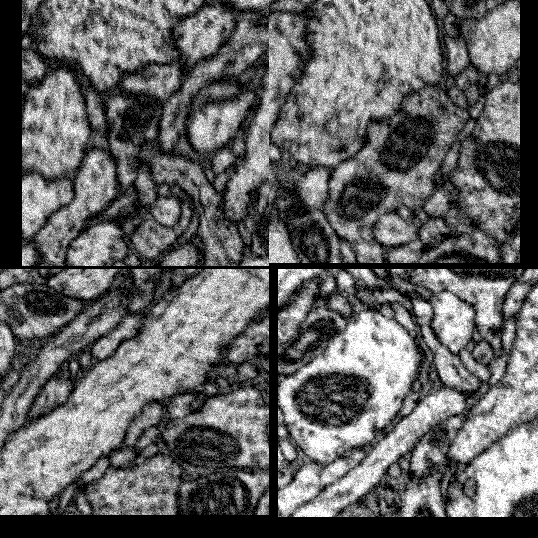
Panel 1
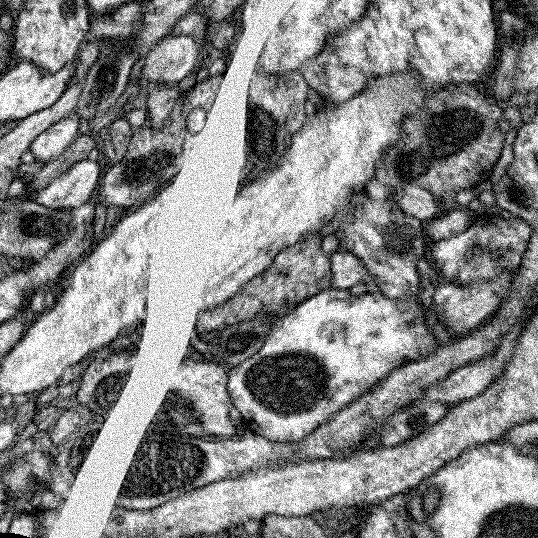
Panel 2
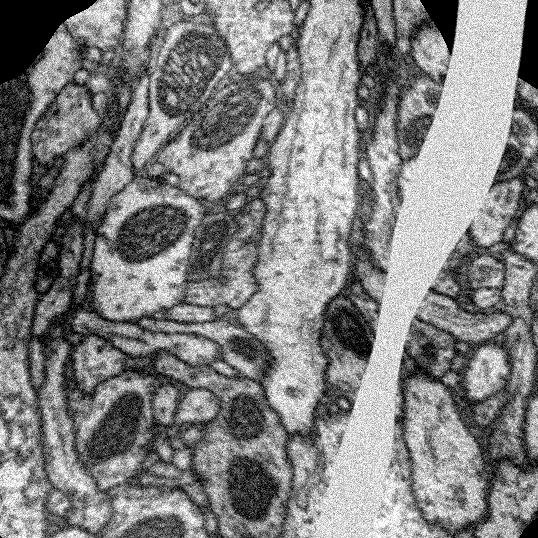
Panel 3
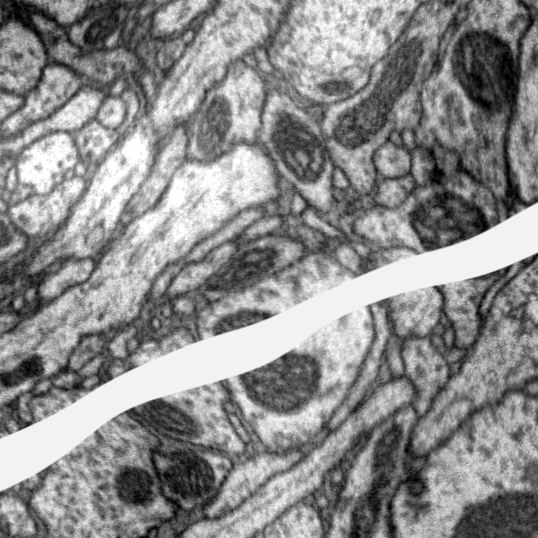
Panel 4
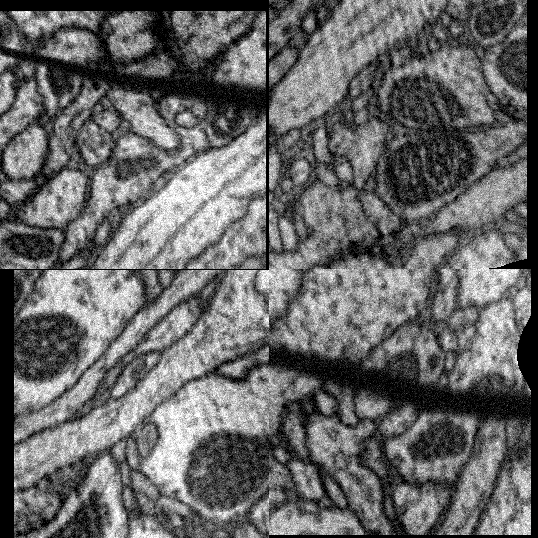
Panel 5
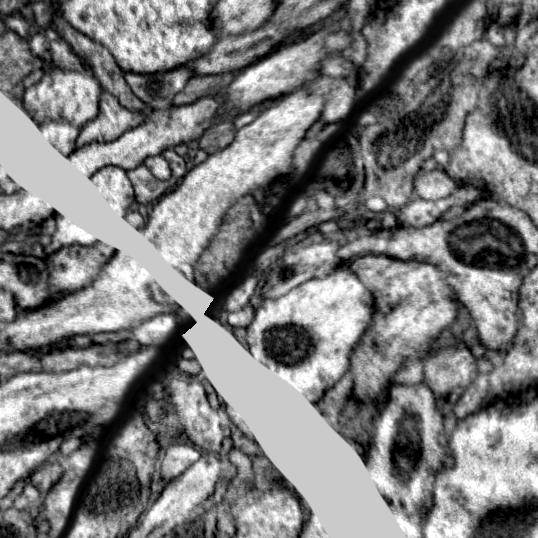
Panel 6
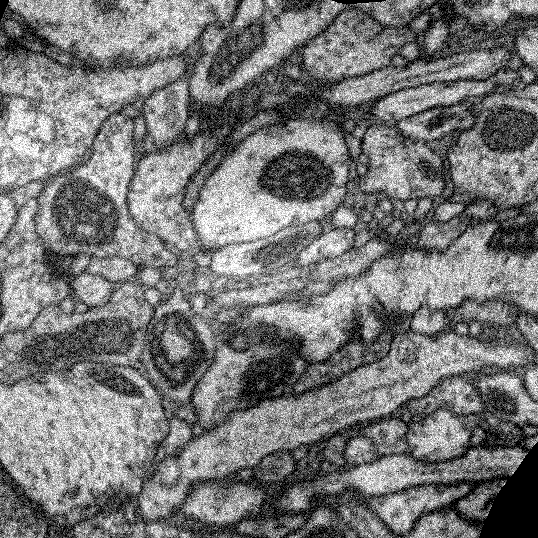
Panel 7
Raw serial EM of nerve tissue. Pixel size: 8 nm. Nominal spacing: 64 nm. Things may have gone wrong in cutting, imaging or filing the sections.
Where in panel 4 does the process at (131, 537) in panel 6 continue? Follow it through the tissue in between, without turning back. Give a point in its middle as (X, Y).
(243, 479)

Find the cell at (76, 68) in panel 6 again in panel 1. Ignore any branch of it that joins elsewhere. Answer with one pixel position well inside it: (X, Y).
(31, 66)

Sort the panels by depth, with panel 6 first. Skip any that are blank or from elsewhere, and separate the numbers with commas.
6, 7, 4, 1, 3, 5, 2

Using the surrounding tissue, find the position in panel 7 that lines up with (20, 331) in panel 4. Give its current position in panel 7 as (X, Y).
(487, 293)

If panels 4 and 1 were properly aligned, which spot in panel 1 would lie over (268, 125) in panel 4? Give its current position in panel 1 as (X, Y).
(280, 217)

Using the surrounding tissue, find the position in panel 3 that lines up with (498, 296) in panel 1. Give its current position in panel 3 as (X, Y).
(71, 414)

